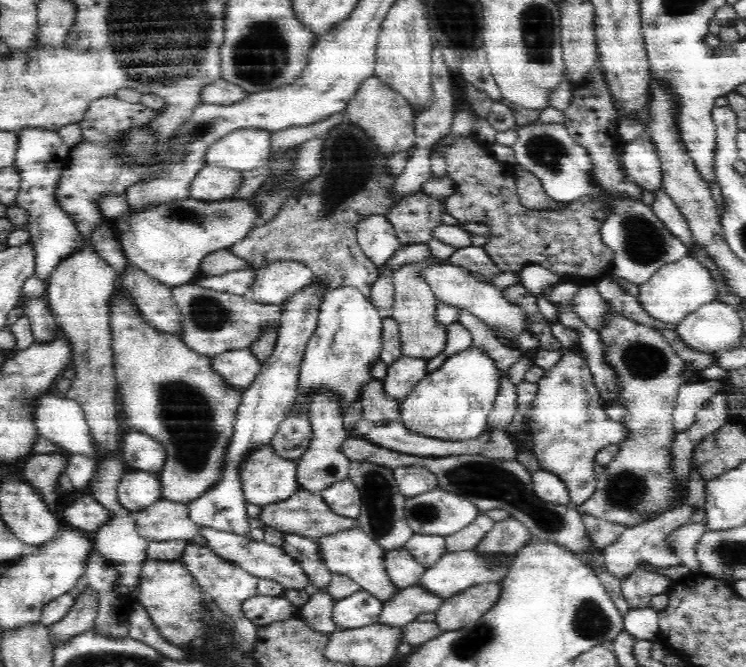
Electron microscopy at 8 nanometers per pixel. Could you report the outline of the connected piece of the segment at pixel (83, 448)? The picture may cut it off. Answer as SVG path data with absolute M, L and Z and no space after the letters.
M49 392L35 397L37 400L33 404L33 423L42 438L54 443L58 447L64 447L70 455L80 454L94 458L95 449L92 445L90 429L87 428L86 417L82 407L68 397L59 398Z

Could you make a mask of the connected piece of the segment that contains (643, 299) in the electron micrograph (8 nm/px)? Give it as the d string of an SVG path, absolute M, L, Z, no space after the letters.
M687 255L678 262L662 266L648 282L639 285L637 299L650 317L660 322L678 323L682 318L696 313L700 306L716 301L717 288L716 278L710 274L708 267Z

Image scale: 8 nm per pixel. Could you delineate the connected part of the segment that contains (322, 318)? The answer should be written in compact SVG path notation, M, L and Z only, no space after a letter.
M356 286L331 289L321 304L317 330L306 345L301 364L296 404L291 410L306 412L305 396L314 389L333 389L344 397L344 404L360 401L360 392L372 380L370 368L381 358L383 319L377 307Z

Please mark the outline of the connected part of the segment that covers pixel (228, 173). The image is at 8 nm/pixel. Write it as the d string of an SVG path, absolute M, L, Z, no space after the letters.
M206 164L193 180L191 196L200 201L232 198L243 183L243 172Z

